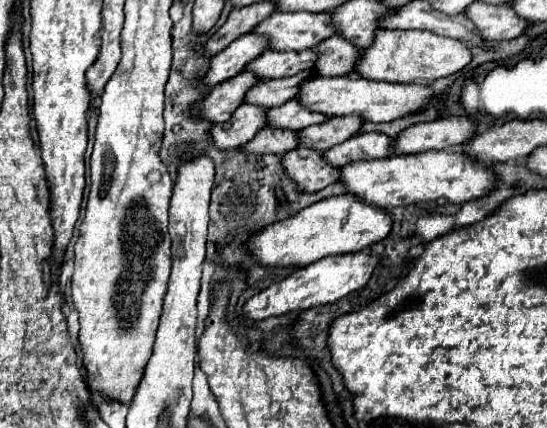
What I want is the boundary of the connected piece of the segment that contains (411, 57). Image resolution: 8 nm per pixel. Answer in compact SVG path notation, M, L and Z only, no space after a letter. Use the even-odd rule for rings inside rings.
M377 29L373 43L361 51L355 61L355 73L365 79L389 83L431 83L463 69L471 61L471 51L455 39L441 37L429 31L389 31Z

